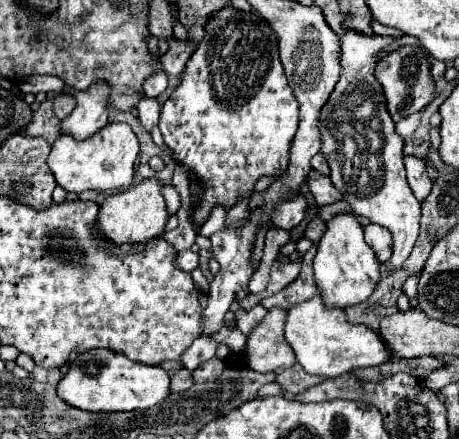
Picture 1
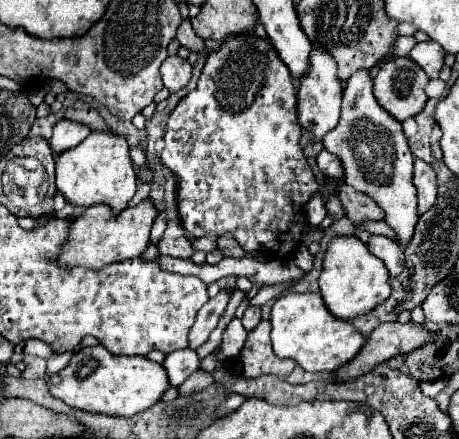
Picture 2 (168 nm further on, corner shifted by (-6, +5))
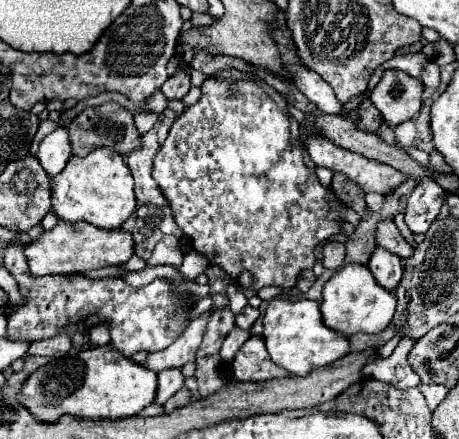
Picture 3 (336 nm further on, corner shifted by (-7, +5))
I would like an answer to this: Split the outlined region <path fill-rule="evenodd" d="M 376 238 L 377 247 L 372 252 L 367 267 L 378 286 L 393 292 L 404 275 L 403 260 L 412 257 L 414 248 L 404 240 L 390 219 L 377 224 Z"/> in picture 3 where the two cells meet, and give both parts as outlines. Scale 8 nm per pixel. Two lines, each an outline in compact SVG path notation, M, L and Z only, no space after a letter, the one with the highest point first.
M385 219L377 224L377 246L386 248L403 260L412 257L414 248L404 240L396 224L390 219Z
M381 246L374 249L367 267L372 272L378 286L388 292L393 292L398 287L404 275L403 259Z

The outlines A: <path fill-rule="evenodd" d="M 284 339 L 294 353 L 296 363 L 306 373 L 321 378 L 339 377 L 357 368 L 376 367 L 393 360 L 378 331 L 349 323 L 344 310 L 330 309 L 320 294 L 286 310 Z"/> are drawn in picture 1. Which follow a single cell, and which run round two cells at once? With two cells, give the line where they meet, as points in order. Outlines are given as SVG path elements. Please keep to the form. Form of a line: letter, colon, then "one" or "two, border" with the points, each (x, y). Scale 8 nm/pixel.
A: one

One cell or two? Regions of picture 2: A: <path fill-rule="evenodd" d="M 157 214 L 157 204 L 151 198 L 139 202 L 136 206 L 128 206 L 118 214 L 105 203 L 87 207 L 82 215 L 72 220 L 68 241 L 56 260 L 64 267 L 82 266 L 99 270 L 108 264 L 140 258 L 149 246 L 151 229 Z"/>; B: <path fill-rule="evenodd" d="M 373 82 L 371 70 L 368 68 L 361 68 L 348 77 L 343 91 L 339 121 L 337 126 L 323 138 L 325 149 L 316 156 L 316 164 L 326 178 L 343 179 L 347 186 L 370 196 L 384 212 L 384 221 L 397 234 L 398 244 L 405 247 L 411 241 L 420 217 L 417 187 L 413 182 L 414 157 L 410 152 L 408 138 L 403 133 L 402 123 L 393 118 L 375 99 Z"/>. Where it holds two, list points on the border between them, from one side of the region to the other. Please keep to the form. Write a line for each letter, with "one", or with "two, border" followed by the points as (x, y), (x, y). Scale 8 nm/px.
A: one
B: two, border (325, 149), (333, 153), (340, 161), (343, 178)

